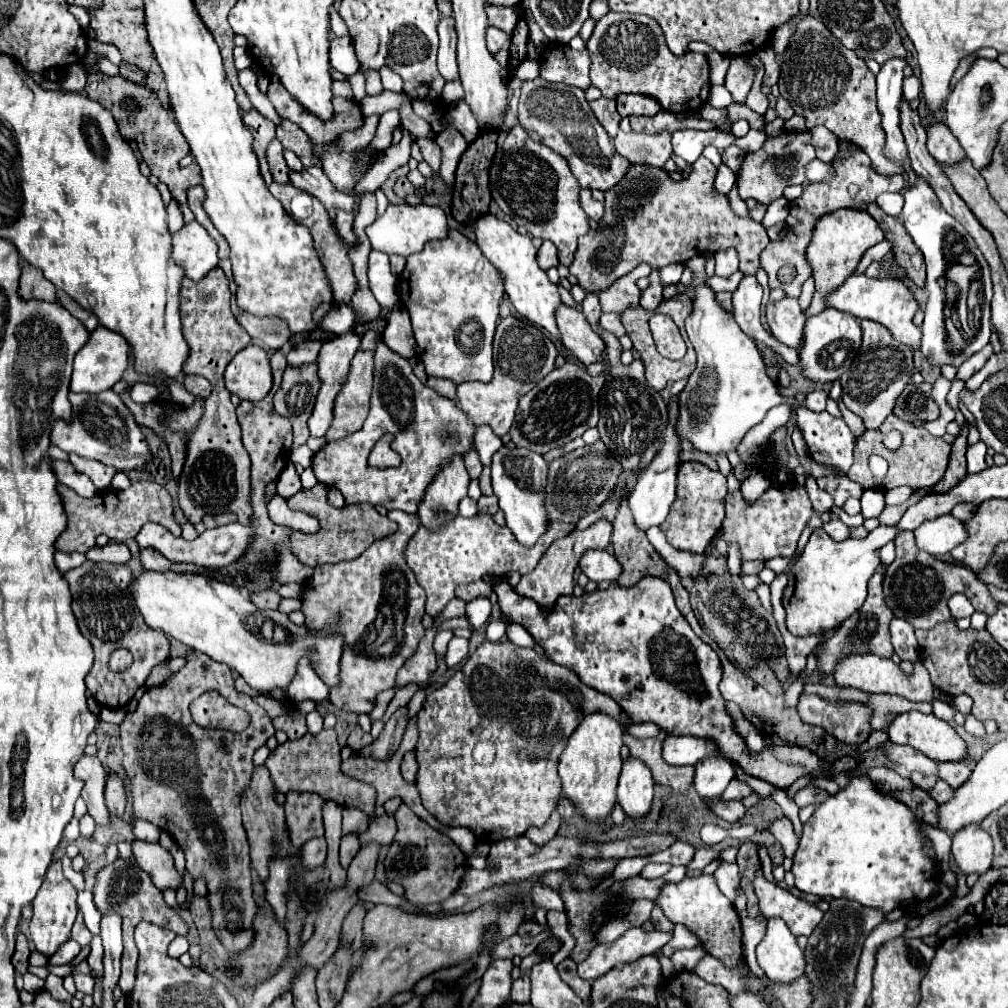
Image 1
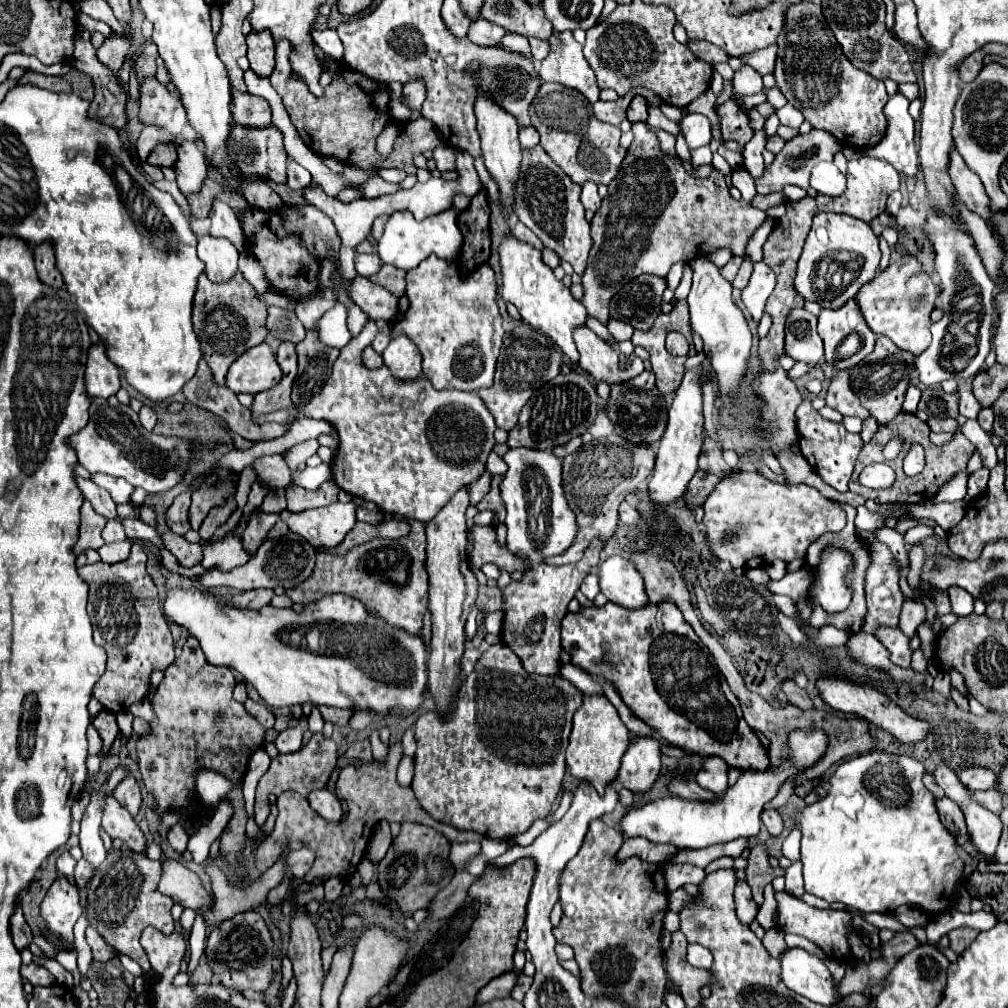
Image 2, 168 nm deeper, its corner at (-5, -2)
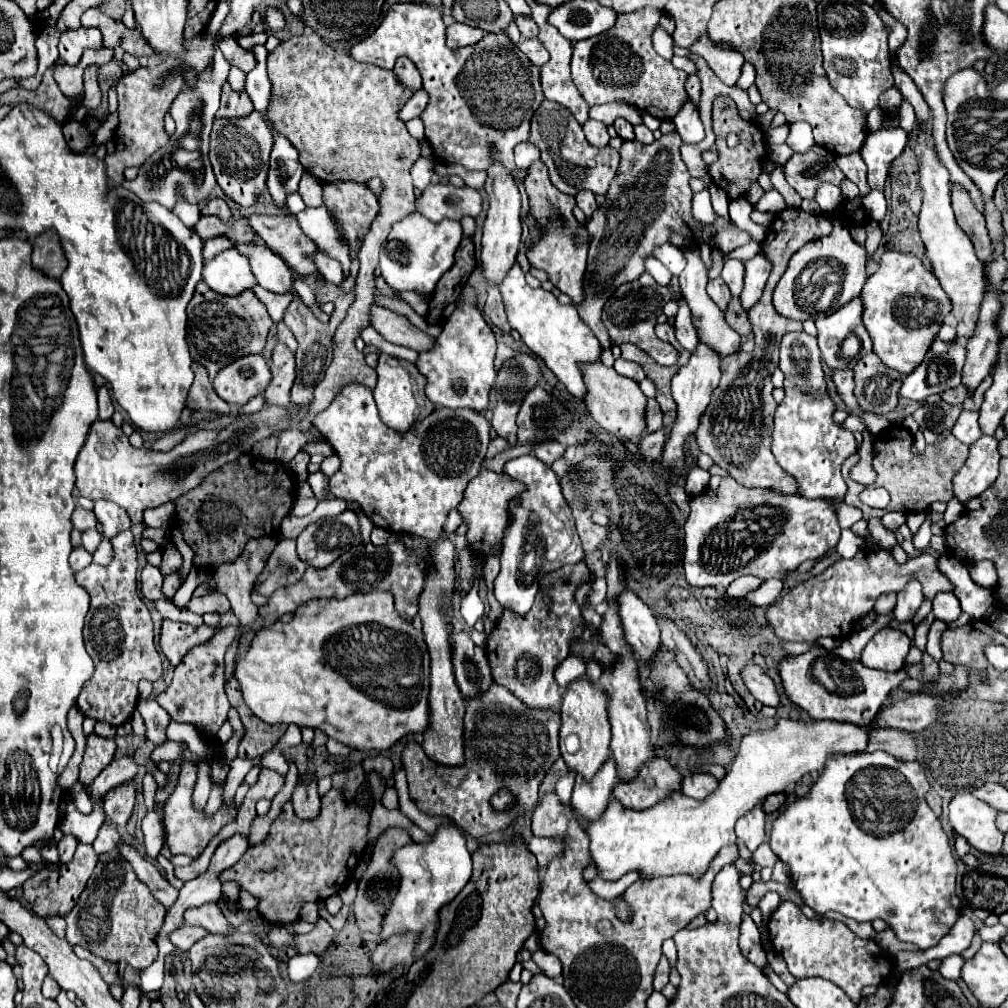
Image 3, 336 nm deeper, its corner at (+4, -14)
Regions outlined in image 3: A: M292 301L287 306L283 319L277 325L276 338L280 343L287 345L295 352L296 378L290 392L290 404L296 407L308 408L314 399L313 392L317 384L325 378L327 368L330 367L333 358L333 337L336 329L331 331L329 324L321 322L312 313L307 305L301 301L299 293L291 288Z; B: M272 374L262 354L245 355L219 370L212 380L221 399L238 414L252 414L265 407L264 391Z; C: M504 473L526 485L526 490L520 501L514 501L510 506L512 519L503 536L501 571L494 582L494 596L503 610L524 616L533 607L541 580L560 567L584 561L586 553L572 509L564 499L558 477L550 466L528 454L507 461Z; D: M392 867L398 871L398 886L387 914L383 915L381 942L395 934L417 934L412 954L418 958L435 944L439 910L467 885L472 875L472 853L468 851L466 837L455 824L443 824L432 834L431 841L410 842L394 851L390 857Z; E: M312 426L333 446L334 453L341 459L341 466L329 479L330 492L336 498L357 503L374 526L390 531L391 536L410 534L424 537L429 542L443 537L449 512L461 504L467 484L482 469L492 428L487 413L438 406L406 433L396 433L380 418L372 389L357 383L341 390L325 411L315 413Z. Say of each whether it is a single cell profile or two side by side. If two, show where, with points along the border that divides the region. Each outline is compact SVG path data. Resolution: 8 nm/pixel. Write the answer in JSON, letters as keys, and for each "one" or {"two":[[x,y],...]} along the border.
{"A":{"two":[[282,319],[282,322],[297,342],[295,352]]},"B":{"two":[[262,394],[257,394],[236,410]]},"C":"one","D":"one","E":"one"}

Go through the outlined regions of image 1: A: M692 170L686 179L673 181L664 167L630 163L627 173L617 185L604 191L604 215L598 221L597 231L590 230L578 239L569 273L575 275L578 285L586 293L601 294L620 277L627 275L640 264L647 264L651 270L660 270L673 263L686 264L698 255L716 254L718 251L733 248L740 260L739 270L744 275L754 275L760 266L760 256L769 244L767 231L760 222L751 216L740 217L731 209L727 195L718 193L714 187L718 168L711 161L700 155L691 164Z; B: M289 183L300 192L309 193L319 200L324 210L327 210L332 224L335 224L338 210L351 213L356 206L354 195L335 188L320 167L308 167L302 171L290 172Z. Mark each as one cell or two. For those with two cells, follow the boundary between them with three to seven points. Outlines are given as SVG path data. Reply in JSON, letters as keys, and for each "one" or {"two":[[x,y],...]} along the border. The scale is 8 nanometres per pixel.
{"A":"one","B":"one"}

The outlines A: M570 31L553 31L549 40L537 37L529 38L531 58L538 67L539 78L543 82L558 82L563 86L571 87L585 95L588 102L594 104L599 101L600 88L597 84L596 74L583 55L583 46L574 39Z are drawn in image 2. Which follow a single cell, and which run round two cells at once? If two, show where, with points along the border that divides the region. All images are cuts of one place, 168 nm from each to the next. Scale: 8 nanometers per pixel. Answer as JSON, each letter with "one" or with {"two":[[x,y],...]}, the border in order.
{"A":{"two":[[549,40],[547,55],[538,66]]}}

